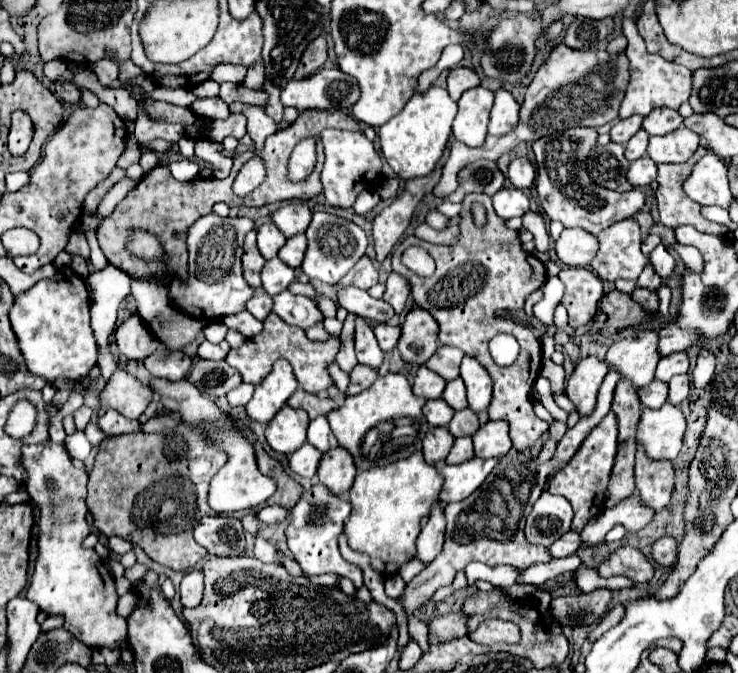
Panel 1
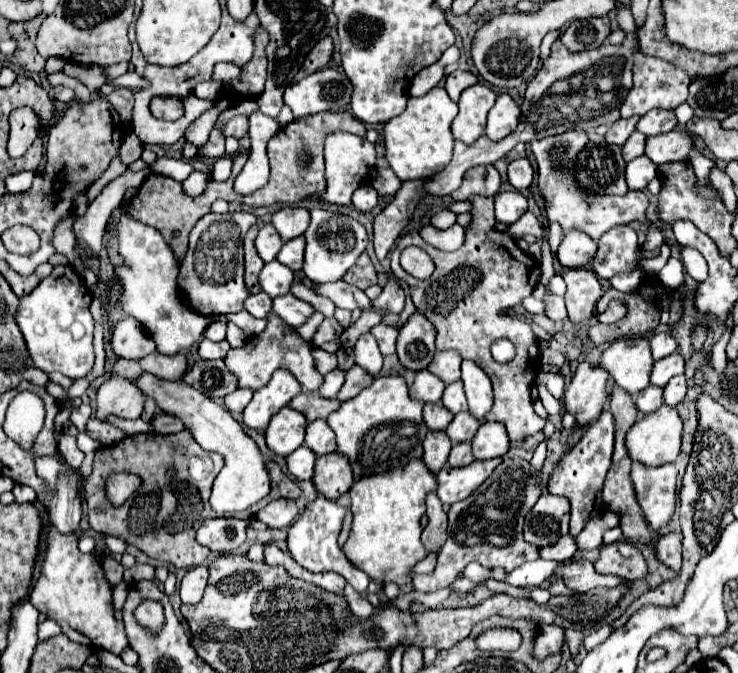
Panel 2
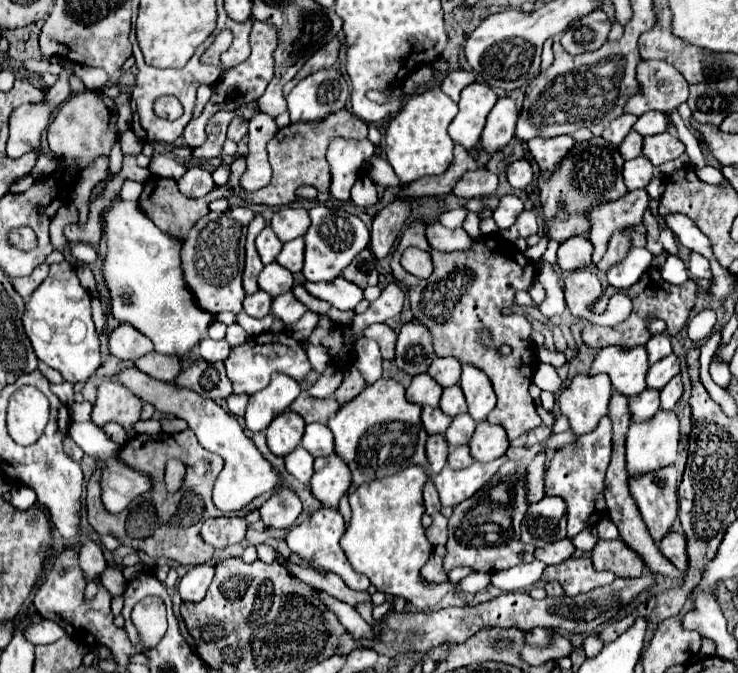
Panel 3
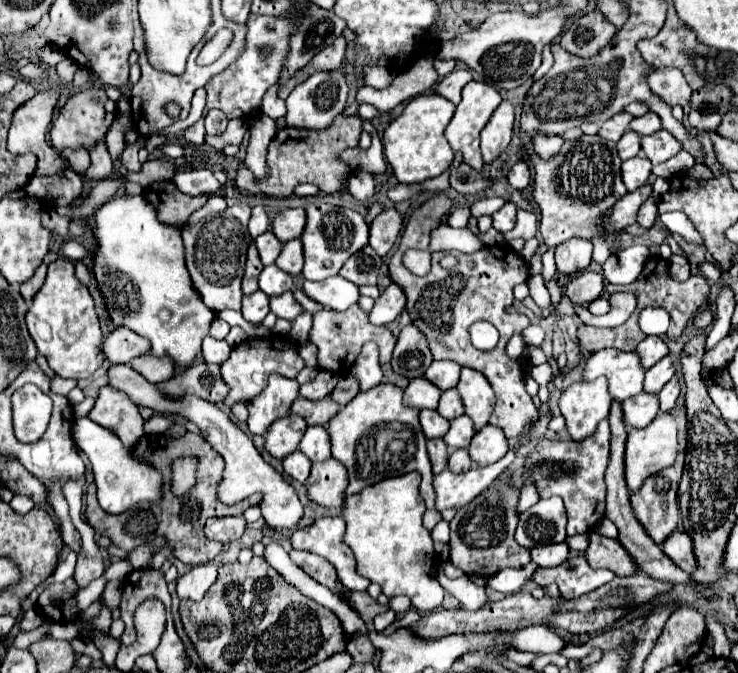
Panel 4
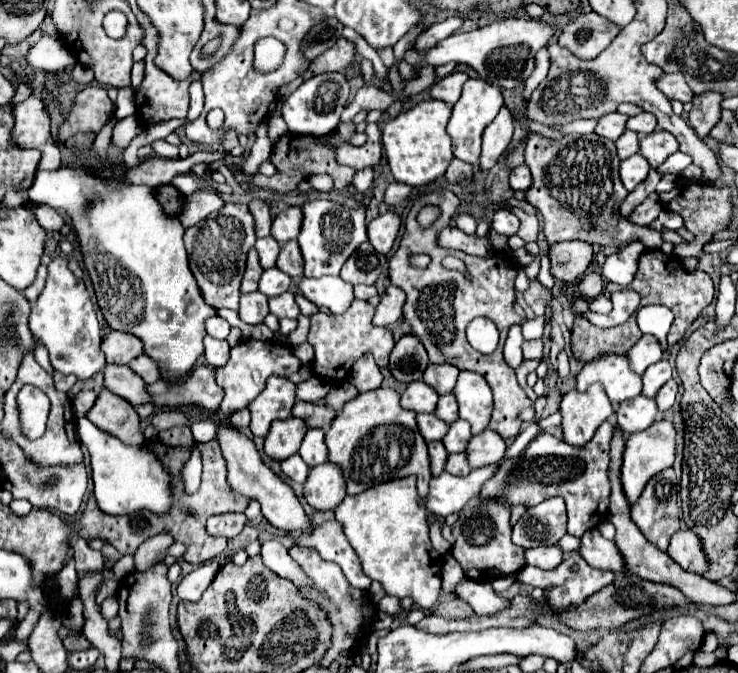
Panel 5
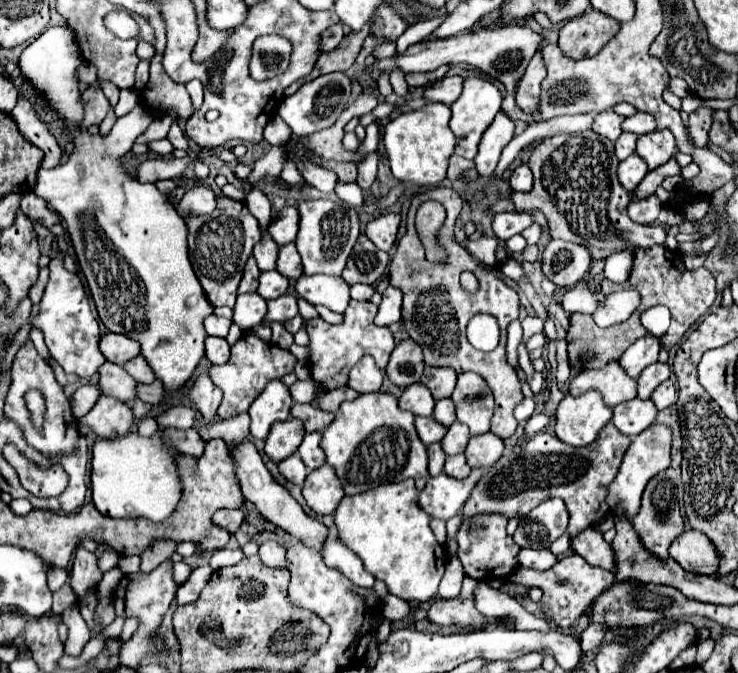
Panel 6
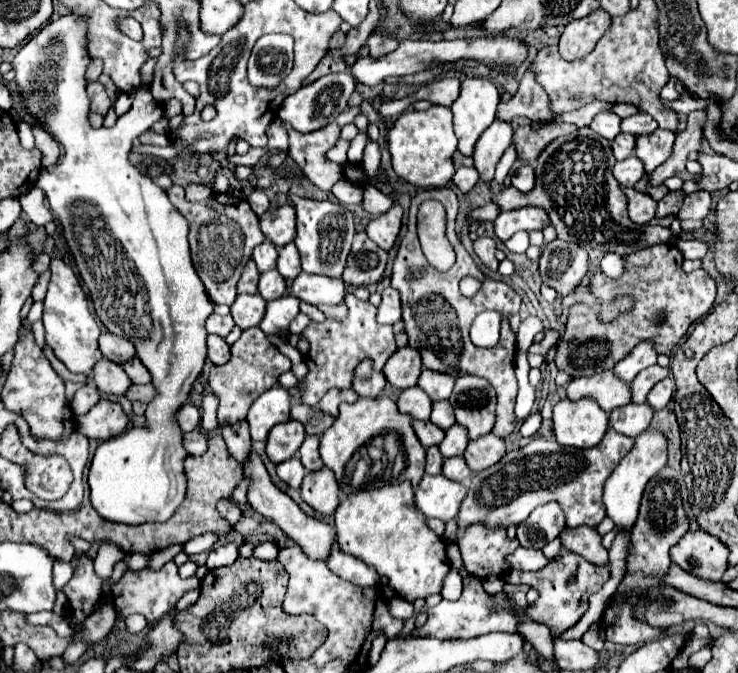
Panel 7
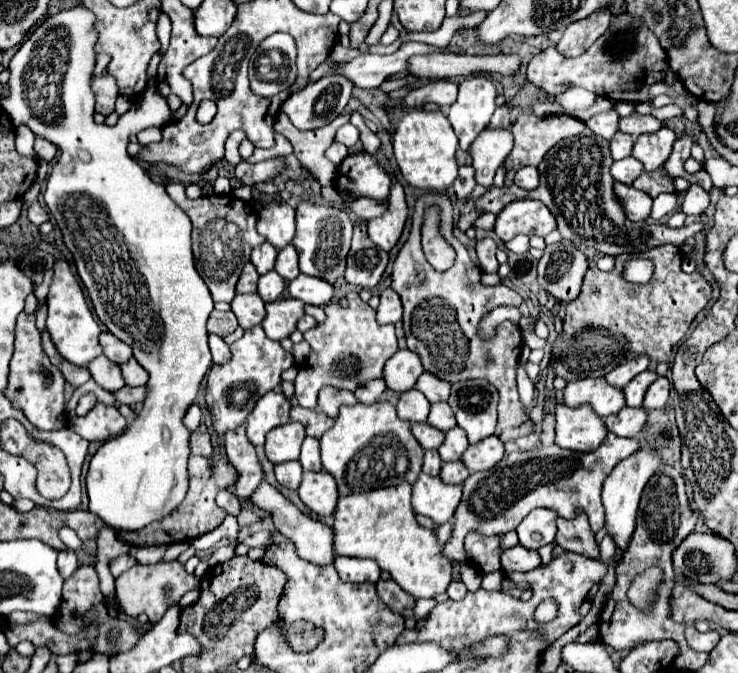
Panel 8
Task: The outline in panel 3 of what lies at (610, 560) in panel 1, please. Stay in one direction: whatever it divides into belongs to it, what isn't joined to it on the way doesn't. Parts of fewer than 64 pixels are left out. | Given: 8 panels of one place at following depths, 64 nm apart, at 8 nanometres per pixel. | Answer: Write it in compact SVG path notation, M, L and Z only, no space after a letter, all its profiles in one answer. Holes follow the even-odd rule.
M598 540L590 556L596 570L610 570L620 578L638 578L642 574L642 560L618 540Z

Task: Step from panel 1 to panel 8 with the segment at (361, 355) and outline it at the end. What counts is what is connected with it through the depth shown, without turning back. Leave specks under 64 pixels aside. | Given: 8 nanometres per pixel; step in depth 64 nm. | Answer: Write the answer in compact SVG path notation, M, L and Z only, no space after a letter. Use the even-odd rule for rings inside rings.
M380 378L380 380L370 380L368 384L364 384L362 388L358 388L354 394L356 394L356 398L358 398L358 402L362 402L362 404L374 404L374 402L378 402L378 398L380 398L380 394L386 390L386 384L384 384L384 380Z

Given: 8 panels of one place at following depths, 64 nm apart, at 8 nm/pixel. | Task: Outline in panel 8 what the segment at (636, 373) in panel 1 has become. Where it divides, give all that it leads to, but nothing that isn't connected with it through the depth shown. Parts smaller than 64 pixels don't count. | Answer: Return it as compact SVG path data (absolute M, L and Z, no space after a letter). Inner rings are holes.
M586 378L566 384L562 404L566 404L568 408L590 404L600 418L606 418L622 410L624 394L622 390L612 388L610 384L604 384L602 378Z

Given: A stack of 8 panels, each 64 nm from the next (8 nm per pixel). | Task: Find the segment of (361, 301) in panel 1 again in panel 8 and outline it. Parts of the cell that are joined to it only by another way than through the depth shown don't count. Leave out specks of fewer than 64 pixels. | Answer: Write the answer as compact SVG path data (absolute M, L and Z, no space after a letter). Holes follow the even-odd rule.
M300 274L288 284L288 294L296 300L302 300L304 304L326 306L328 302L334 300L334 286L318 278Z

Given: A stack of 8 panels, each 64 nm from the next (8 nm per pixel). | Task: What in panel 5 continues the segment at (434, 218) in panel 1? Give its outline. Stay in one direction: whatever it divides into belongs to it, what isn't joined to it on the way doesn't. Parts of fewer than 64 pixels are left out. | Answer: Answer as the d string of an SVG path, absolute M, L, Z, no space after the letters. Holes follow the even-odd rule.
M458 214L456 216L456 226L468 234L476 232L476 220L470 214Z

